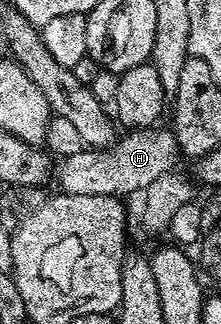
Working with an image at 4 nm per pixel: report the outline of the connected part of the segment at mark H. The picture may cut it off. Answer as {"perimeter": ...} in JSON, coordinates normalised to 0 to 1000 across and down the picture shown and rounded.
{"perimeter":[[[715,398],[593,401],[557,410],[557,426],[548,417],[489,463],[380,457],[362,469],[344,469],[344,481],[281,488],[267,497],[267,512],[262,503],[253,512],[253,549],[262,537],[258,583],[285,599],[339,599],[344,605],[443,605],[452,599],[575,605],[570,599],[606,599],[620,586],[624,596],[656,590],[661,574],[688,568],[688,556],[706,556],[706,543],[742,543],[742,531],[787,525],[801,515],[805,488],[814,491],[805,432],[783,398]]]}

